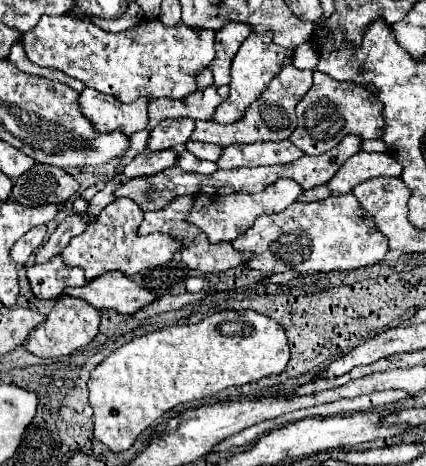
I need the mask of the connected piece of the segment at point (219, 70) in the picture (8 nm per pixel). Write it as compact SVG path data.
M230 22L222 30L216 32L216 56L208 66L214 74L216 86L230 84L230 64L240 48L240 44L250 34L252 34L250 24L236 24L236 22Z

